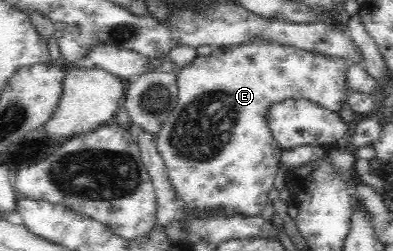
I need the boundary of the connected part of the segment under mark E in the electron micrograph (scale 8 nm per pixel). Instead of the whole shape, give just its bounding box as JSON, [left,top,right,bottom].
[156,41,349,220]

